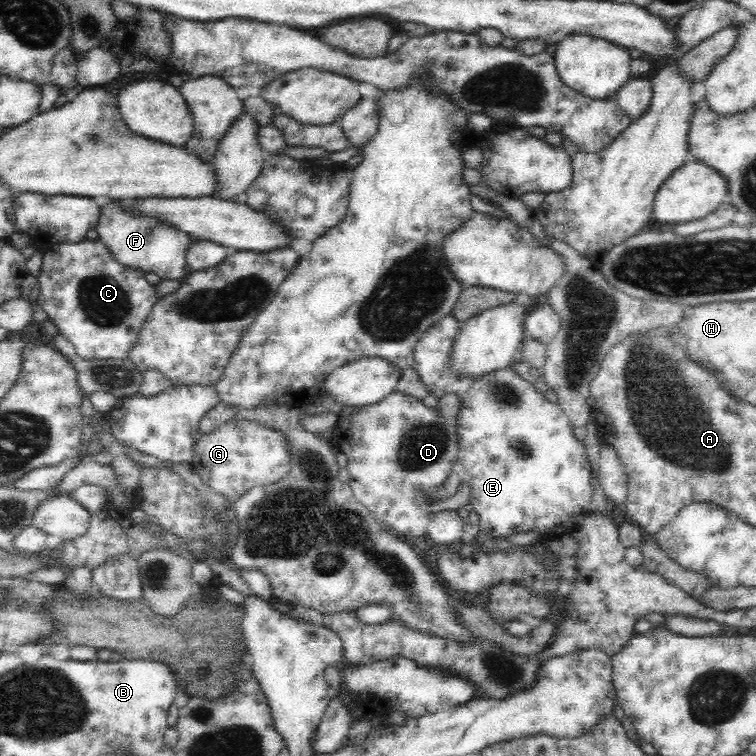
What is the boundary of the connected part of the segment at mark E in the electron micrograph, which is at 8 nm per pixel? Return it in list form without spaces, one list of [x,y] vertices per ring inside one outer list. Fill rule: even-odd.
[[[454,315],[444,316],[424,332],[413,352],[412,367],[429,392],[439,399],[445,394],[456,394],[461,402],[455,426],[459,438],[458,460],[452,466],[447,482],[432,490],[427,498],[431,502],[450,498],[457,492],[458,486],[468,483],[472,488],[469,506],[478,515],[477,524],[482,533],[497,539],[532,530],[540,535],[572,534],[577,525],[589,516],[593,494],[591,465],[585,452],[585,442],[574,437],[574,427],[562,407],[549,401],[536,390],[533,383],[522,379],[513,370],[500,369],[475,379],[468,375],[456,375],[450,368],[450,354],[460,327],[461,322]]]

